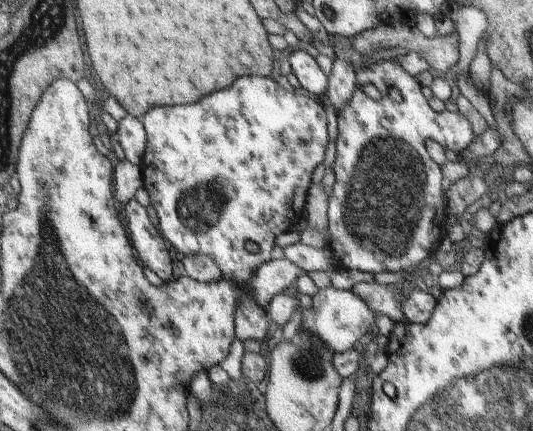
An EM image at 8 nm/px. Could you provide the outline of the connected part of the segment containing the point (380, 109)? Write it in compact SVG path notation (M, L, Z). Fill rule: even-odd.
M396 59L380 60L375 64L372 64L366 68L360 68L356 72L356 89L352 93L352 99L342 105L342 111L337 114L337 127L338 135L336 140L336 159L333 163L333 171L335 175L335 183L333 185L332 192L329 194L329 208L328 208L328 225L327 230L330 234L330 248L335 253L335 261L342 270L354 269L360 272L373 273L374 277L377 273L386 272L399 272L407 271L413 272L409 281L405 282L407 285L411 285L415 281L416 271L424 267L424 263L428 265L431 260L431 256L436 254L440 250L440 244L446 237L449 237L450 223L446 221L448 219L448 211L446 211L446 205L448 203L448 197L446 192L450 188L450 183L446 181L444 173L442 173L442 165L438 164L438 161L434 161L434 153L430 153L430 140L434 140L440 143L442 147L455 151L457 154L460 151L466 150L470 144L473 143L475 137L472 133L472 127L470 121L459 111L454 113L453 111L445 110L444 112L438 112L438 109L434 109L434 105L430 105L430 97L426 97L426 89L422 89L426 85L422 85L417 78L412 77L404 67L402 67L401 61ZM366 83L372 83L374 87L378 87L382 91L382 99L372 99L368 95L364 94L361 87L364 87ZM389 87L397 88L401 91L402 101L396 102L390 96L388 96Z

